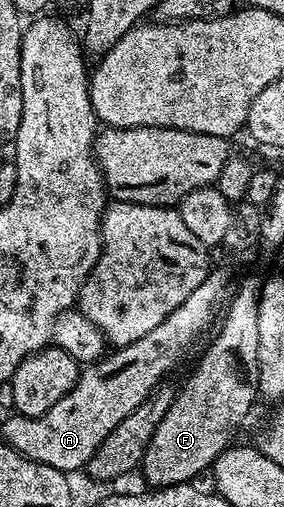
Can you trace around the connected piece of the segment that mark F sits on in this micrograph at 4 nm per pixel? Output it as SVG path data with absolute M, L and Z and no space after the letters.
M263 275L248 276L241 282L236 297L234 292L227 301L226 311L215 329L216 337L201 354L192 377L181 392L173 395L170 410L158 422L158 430L154 430L142 461L149 489L187 484L195 481L199 472L207 473L235 441L232 439L240 423L251 414L252 403L258 400L258 302L264 282Z

